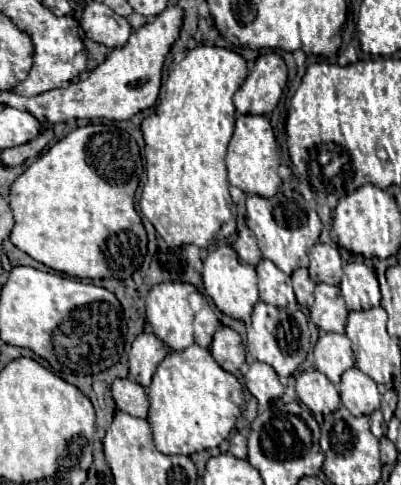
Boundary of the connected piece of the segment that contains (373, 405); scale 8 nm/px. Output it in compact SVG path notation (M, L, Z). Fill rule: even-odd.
M356 366L346 370L342 374L342 382L338 386L342 404L354 414L354 416L368 416L374 410L380 408L380 392L376 388L376 382L360 372Z

